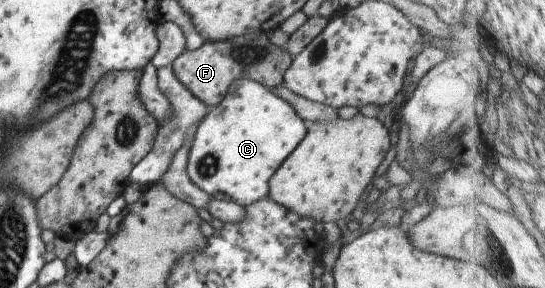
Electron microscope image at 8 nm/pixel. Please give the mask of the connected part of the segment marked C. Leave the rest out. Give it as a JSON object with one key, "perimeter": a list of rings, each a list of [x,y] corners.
{"perimeter":[[[237,79],[230,83],[224,99],[218,105],[206,109],[206,115],[192,131],[186,175],[211,199],[231,201],[244,208],[268,195],[268,179],[298,145],[304,134],[305,122],[284,99],[251,79]]]}

